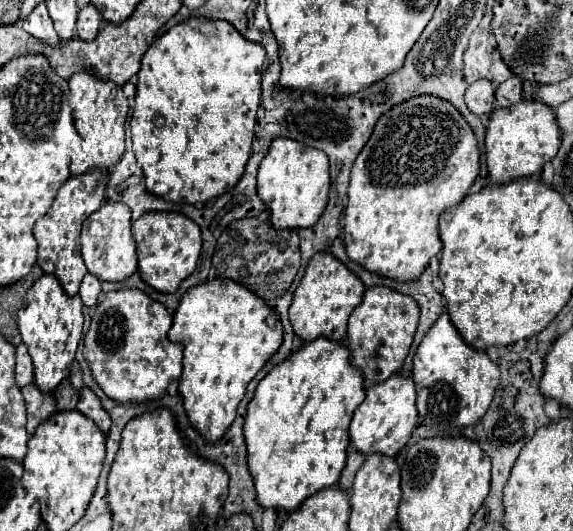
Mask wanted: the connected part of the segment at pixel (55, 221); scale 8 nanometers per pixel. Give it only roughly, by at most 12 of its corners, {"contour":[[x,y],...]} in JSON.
{"contour":[[106,171],[70,177],[34,225],[38,265],[66,295],[88,273],[80,229]]}

